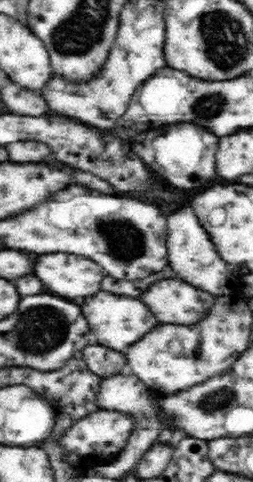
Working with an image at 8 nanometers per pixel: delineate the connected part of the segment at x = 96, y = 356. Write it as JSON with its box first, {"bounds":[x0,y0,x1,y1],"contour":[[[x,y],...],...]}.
{"bounds":[81,346,128,378],"contour":[[[86,346],[81,352],[90,371],[99,374],[102,378],[112,376],[112,374],[120,374],[124,370],[124,366],[128,366],[126,356],[118,350],[106,348],[106,346]]]}

